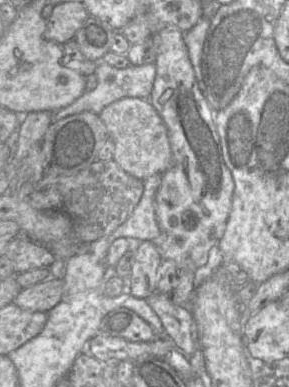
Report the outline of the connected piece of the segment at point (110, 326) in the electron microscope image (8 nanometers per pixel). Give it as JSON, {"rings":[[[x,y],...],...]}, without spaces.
{"rings":[[[124,307],[116,308],[104,316],[97,334],[131,342],[151,342],[158,338],[144,319]]]}

